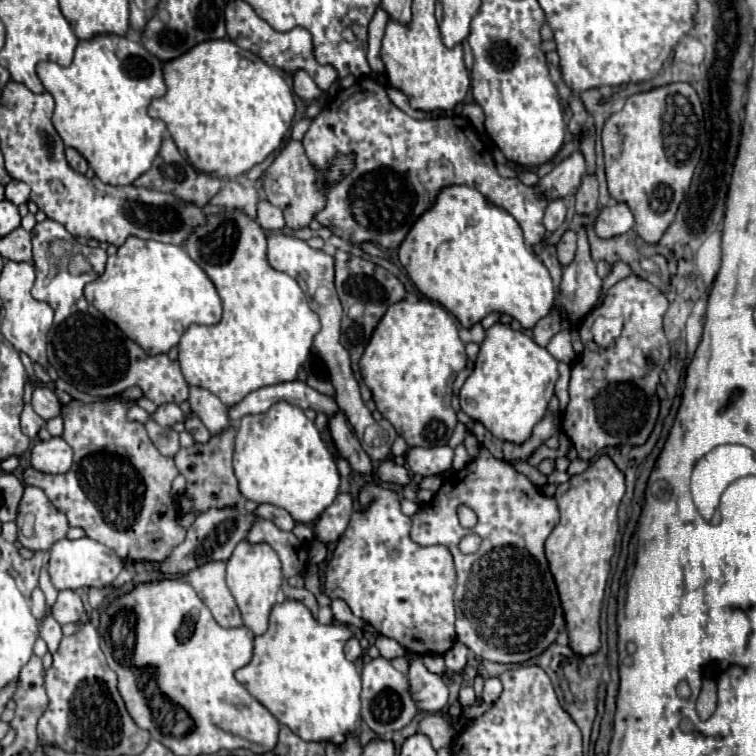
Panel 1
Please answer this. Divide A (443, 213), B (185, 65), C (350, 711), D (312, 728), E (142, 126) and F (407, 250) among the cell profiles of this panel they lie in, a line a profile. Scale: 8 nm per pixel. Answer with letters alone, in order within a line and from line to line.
A F
B
C D
E

